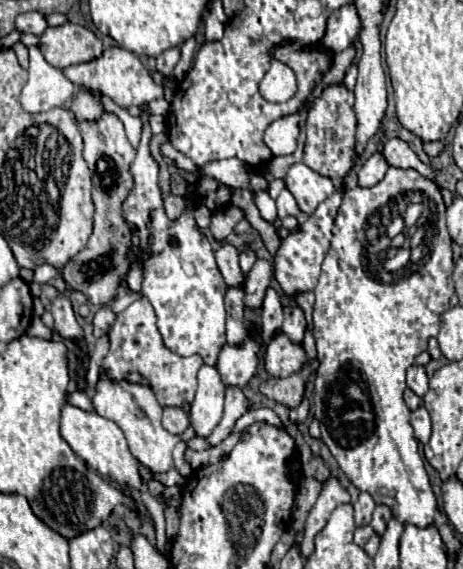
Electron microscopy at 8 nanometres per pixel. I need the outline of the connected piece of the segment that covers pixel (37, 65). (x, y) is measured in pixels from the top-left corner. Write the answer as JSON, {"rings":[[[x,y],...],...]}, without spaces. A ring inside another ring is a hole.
{"rings":[[[30,48],[28,82],[22,88],[20,104],[26,112],[36,114],[56,106],[66,106],[76,92],[76,86],[64,78],[60,68],[46,62],[38,48]]]}

